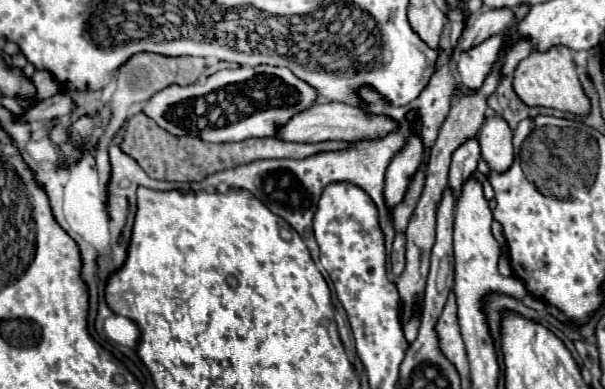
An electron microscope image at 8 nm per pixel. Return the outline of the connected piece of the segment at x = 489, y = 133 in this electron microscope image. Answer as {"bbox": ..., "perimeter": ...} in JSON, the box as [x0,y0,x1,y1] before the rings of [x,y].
{"bbox":[479,114,513,172],"perimeter":[[[499,114],[487,116],[479,132],[481,156],[493,172],[505,172],[513,164],[511,128]]]}

